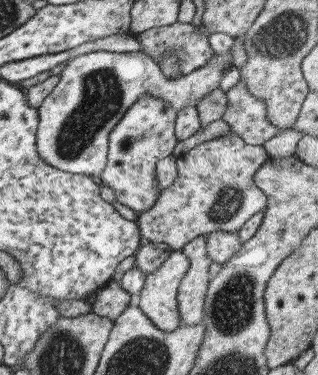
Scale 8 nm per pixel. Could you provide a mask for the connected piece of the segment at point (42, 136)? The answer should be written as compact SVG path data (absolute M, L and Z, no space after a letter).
M211 33L207 39L215 55L203 67L181 77L179 83L168 80L158 63L142 52L97 51L68 60L57 85L38 107L39 157L59 171L91 176L100 183L108 160L109 134L142 95L162 99L179 112L188 105L198 105L210 91L219 88L223 74L234 65L231 48L235 40L226 33Z

